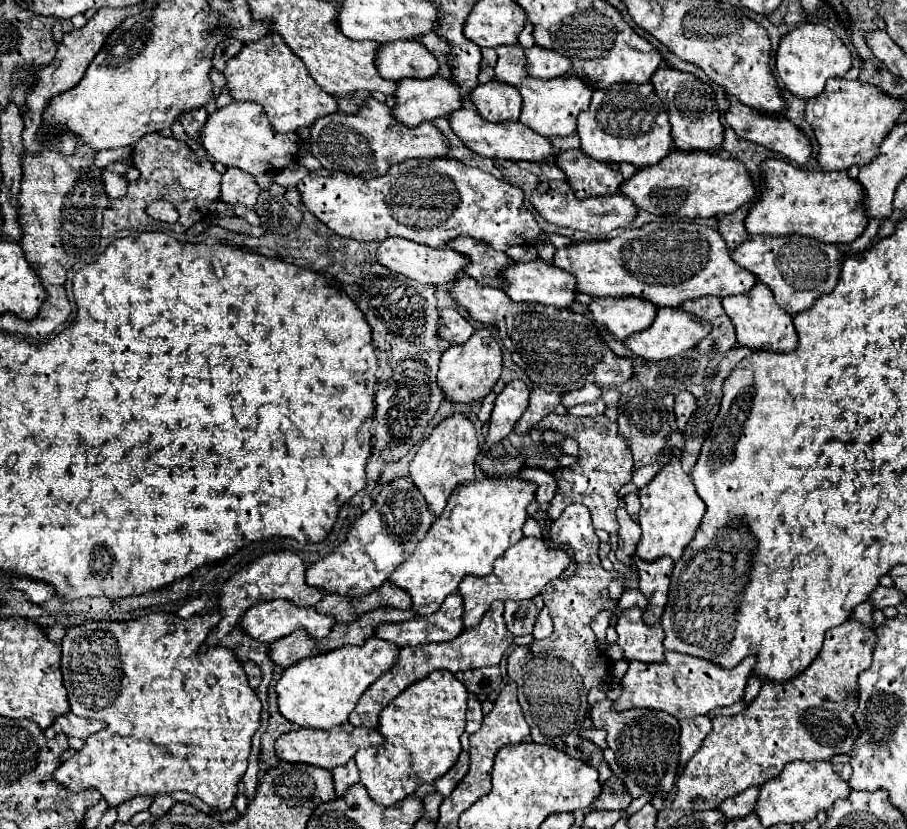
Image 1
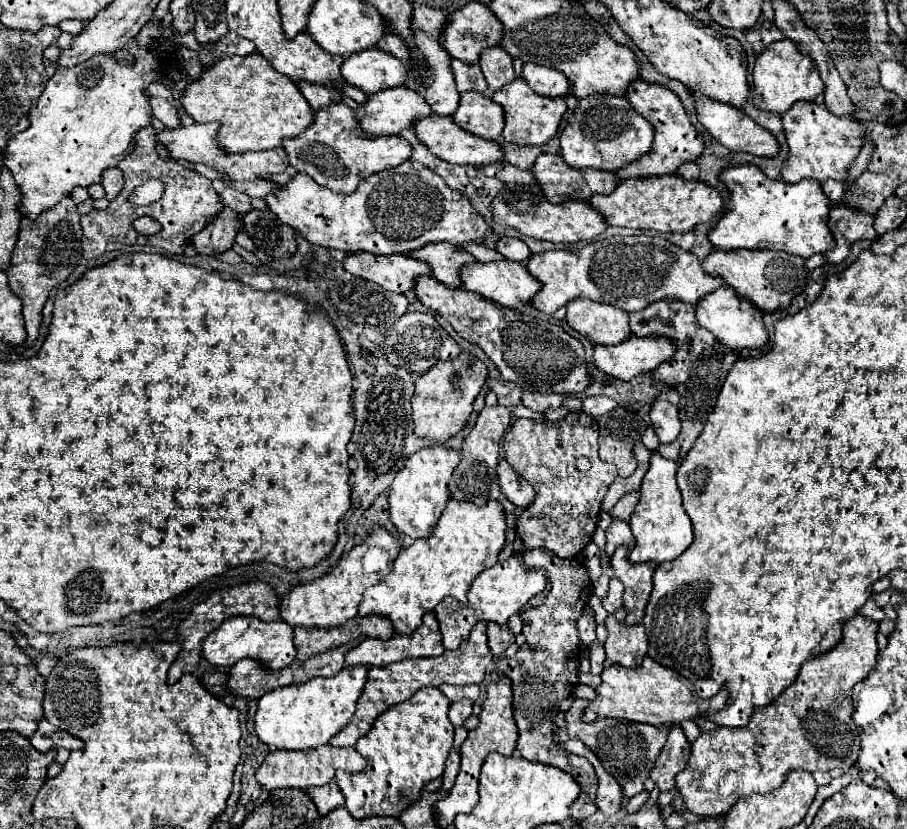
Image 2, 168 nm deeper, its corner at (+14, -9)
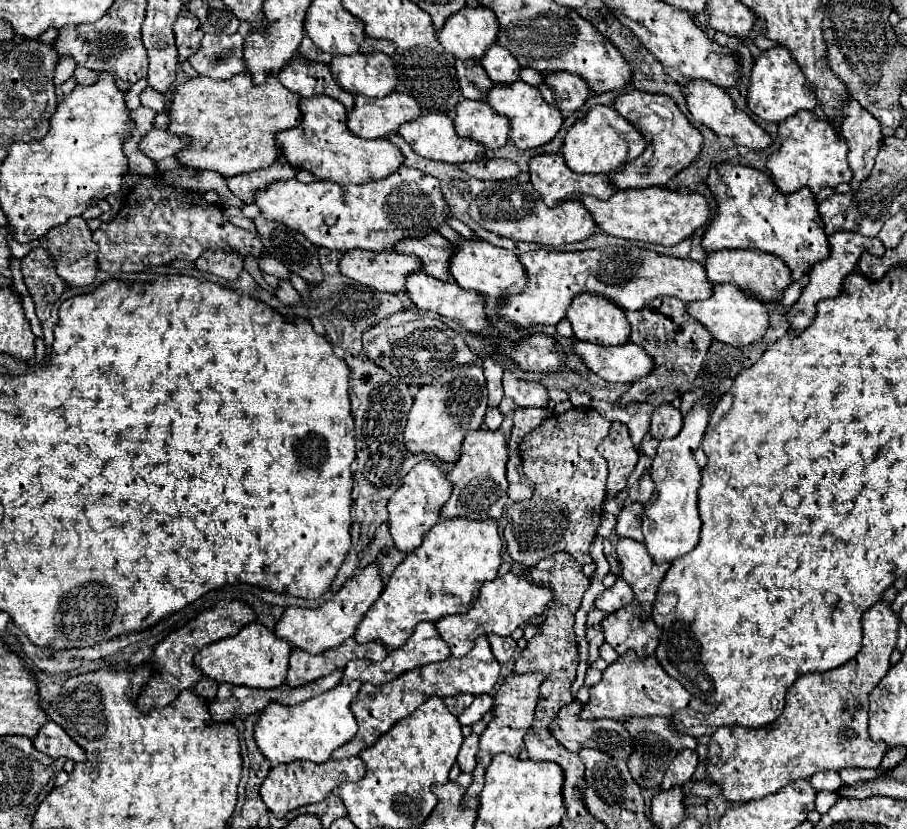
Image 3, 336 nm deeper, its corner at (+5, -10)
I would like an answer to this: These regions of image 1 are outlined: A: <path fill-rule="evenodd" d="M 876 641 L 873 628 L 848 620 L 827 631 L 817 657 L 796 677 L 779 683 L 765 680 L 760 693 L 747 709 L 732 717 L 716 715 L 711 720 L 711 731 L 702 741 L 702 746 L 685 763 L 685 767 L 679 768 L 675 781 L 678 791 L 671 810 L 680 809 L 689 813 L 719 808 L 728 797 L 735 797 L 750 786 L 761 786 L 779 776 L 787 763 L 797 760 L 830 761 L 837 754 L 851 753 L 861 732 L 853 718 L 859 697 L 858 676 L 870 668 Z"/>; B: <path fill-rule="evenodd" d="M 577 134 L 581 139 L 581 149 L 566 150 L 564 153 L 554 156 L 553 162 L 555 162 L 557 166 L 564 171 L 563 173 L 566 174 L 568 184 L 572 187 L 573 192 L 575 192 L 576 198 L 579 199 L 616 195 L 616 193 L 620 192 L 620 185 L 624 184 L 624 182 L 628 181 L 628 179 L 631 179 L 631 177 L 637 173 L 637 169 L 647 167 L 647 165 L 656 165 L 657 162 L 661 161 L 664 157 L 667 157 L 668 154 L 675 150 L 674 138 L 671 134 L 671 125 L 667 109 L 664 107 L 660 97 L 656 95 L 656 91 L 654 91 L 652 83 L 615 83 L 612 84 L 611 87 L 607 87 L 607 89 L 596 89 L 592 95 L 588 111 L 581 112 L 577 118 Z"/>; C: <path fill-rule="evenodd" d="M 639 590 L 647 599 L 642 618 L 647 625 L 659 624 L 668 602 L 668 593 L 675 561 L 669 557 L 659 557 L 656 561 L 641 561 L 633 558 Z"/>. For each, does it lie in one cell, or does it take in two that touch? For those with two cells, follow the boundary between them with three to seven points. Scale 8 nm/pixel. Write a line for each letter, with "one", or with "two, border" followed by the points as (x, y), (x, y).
A: one
B: two, border (580, 149), (589, 156), (605, 162), (630, 162), (637, 168)
C: one

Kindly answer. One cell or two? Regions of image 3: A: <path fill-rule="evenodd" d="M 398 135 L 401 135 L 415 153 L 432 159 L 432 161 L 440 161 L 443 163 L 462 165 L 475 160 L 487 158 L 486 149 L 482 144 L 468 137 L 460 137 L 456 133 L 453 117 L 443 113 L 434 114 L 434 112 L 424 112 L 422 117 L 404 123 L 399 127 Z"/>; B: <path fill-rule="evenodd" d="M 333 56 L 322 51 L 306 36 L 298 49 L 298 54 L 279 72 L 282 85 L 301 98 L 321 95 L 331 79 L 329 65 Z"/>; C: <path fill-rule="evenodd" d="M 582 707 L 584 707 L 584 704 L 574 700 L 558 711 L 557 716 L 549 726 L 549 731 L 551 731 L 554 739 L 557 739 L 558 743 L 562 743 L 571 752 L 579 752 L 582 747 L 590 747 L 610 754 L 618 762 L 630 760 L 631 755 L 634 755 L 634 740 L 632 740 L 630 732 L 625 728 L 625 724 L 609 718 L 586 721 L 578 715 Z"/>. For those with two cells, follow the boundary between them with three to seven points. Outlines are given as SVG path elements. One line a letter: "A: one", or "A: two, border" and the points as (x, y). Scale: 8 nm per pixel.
A: one
B: two, border (297, 55), (313, 59), (328, 65)
C: one

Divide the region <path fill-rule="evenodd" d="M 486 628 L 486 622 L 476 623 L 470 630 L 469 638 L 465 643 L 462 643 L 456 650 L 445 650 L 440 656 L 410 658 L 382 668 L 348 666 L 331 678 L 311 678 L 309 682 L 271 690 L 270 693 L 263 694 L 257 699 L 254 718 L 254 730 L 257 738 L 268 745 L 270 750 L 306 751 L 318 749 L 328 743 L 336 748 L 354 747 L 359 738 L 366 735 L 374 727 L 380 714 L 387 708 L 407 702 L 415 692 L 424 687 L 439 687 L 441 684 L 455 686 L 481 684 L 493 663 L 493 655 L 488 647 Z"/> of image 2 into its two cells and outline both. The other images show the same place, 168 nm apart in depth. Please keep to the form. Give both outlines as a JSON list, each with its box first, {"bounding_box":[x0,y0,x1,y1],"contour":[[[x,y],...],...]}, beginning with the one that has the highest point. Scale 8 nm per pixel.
[{"bounding_box":[329,621,493,747],"contour":[[[480,621],[470,630],[469,638],[456,650],[445,650],[440,656],[433,658],[410,658],[394,662],[388,666],[369,667],[366,685],[358,698],[356,711],[351,722],[329,741],[330,746],[354,747],[359,738],[366,735],[374,727],[378,716],[402,702],[407,702],[415,692],[424,687],[439,687],[441,684],[467,686],[481,684],[493,663],[486,635],[487,623]]]},{"bounding_box":[254,666,369,751],"contour":[[[348,666],[331,678],[311,678],[299,685],[271,690],[257,699],[254,730],[270,750],[306,751],[328,744],[353,718],[358,698],[366,685],[369,667]]]}]

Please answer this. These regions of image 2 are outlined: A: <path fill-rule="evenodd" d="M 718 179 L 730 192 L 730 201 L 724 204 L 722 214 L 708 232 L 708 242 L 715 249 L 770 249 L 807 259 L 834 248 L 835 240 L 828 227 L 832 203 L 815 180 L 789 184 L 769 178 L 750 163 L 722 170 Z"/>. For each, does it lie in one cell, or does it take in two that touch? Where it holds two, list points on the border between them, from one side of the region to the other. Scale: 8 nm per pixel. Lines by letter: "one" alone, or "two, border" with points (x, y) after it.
A: one

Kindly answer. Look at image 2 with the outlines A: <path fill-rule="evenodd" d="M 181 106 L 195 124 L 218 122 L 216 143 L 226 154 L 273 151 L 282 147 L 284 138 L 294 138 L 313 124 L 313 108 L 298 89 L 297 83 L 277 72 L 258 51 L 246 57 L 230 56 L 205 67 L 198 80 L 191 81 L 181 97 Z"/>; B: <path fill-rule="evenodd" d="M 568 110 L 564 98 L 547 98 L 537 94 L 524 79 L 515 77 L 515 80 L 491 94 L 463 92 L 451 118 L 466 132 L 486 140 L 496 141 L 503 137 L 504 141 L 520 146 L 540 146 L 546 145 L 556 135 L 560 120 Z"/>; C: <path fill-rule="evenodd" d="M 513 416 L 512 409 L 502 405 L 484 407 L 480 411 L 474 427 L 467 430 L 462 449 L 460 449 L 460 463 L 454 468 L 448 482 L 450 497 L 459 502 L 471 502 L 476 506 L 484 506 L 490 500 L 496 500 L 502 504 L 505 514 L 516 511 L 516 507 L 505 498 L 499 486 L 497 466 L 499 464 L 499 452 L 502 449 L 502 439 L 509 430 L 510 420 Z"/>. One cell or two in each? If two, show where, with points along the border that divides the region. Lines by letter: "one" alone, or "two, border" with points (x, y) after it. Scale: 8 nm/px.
A: one
B: two, border (489, 94), (488, 96), (502, 108), (504, 122), (501, 136)
C: one

